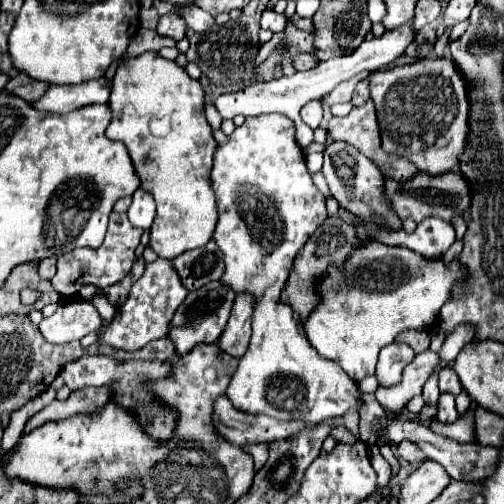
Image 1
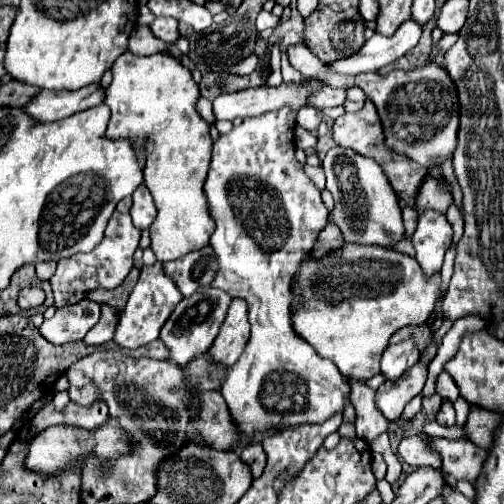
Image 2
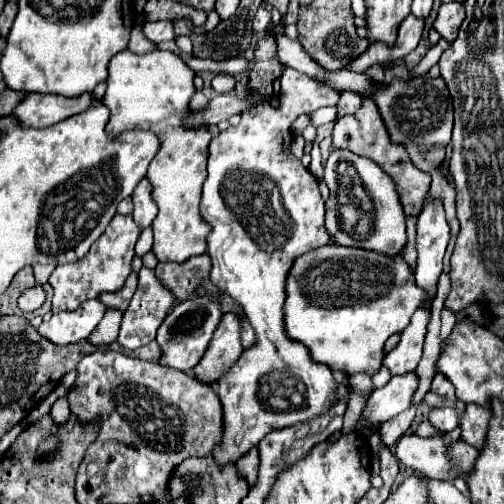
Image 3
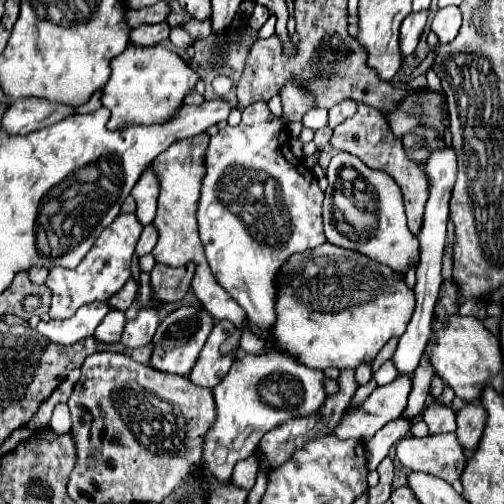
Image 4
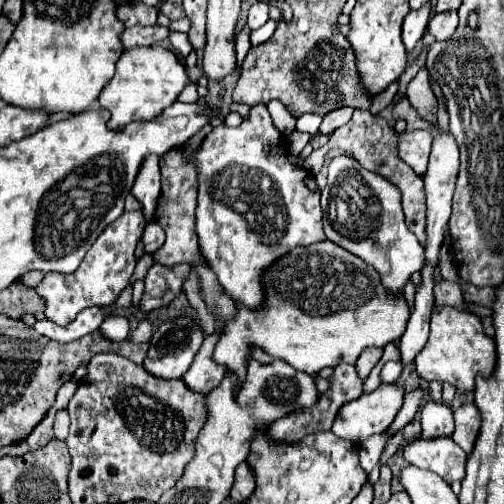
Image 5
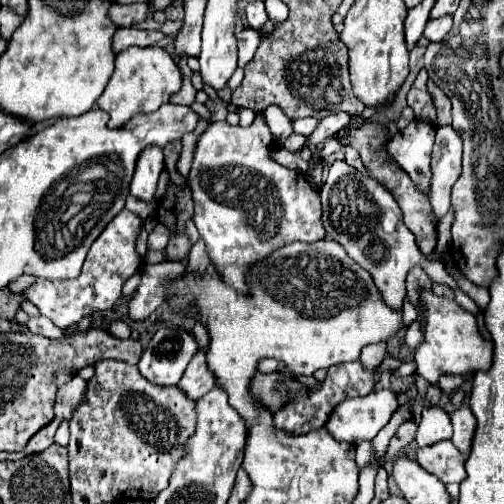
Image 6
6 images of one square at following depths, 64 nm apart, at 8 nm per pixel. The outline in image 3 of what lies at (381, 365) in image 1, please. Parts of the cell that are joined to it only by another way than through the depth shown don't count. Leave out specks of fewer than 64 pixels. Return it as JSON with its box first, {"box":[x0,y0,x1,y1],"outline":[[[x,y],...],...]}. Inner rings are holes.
{"box":[382,308,430,376],"outline":[[[420,308],[412,316],[412,324],[402,332],[398,346],[392,348],[384,356],[382,364],[390,370],[392,376],[416,370],[416,364],[420,362],[420,356],[422,356],[422,344],[424,344],[424,336],[426,336],[428,316],[430,316],[430,312]]]}

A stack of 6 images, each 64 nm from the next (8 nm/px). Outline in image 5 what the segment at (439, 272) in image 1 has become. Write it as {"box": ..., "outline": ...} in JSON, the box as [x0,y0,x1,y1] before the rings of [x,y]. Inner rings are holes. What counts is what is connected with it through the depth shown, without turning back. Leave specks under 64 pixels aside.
{"box":[214,240,410,380],"outline":[[[330,240],[312,244],[308,248],[294,248],[276,264],[272,264],[264,274],[264,288],[266,288],[266,306],[262,312],[252,312],[246,306],[238,304],[238,314],[234,320],[224,322],[224,334],[214,350],[214,360],[224,364],[228,370],[236,372],[240,380],[244,380],[248,346],[260,346],[272,358],[280,358],[294,366],[296,370],[318,374],[326,366],[336,364],[356,364],[362,350],[368,346],[384,348],[388,342],[398,340],[404,334],[406,322],[410,318],[410,308],[402,292],[394,294],[388,292],[380,284],[380,274],[358,256],[352,256],[348,250],[336,246]]]}

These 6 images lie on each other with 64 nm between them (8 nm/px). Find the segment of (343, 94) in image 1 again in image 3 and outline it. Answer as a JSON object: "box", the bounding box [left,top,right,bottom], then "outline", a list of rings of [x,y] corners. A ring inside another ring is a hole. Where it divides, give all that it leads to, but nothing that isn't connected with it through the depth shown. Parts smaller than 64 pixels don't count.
{"box":[200,66,340,464],"outline":[[[284,66],[279,92],[280,108],[260,104],[252,110],[246,110],[238,126],[230,126],[228,130],[212,138],[208,158],[208,178],[202,190],[200,214],[204,216],[206,222],[212,224],[212,232],[208,236],[208,254],[212,258],[210,280],[220,292],[234,298],[242,306],[250,326],[256,332],[256,342],[250,348],[246,348],[242,356],[236,360],[236,364],[218,380],[218,396],[224,408],[224,438],[214,452],[218,464],[226,464],[230,460],[236,462],[252,446],[256,446],[268,432],[314,420],[316,416],[328,412],[328,408],[338,400],[336,394],[338,384],[332,376],[332,370],[326,364],[316,364],[308,348],[292,340],[284,332],[284,300],[286,300],[284,288],[296,256],[302,256],[304,252],[328,244],[328,232],[324,228],[326,206],[324,200],[320,198],[318,180],[290,152],[290,144],[294,138],[292,122],[304,112],[314,112],[316,108],[322,106],[336,106],[340,100],[340,92],[312,80],[290,66]]]}

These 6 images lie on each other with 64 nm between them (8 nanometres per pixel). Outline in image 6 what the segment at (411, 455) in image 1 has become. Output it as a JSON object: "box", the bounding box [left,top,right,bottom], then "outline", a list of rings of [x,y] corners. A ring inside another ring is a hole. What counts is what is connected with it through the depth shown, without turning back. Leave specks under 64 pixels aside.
{"box":[416,440,466,484],"outline":[[[440,440],[416,450],[416,462],[430,474],[438,476],[444,484],[462,482],[466,478],[464,460],[462,452],[450,440]]]}

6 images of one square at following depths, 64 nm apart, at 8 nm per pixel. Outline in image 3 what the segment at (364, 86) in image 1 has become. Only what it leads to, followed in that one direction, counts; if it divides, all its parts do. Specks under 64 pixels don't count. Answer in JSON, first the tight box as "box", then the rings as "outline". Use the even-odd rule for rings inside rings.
{"box":[338,92,362,116],"outline":[[[342,92],[340,102],[338,102],[338,116],[346,116],[346,114],[354,114],[362,104],[362,96],[358,92]]]}

